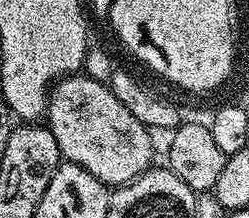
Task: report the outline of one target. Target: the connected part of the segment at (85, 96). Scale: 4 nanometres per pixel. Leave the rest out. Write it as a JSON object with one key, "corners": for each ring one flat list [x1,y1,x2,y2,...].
{"corners":[[83,72,70,74,53,85,48,96,46,125,51,130,54,140,58,140,61,159,86,168,86,172,93,174,109,188,125,186,153,165,151,138,153,135,150,133,149,127,141,124,122,105,122,100,118,100,118,96,114,96,111,85,94,80]]}

